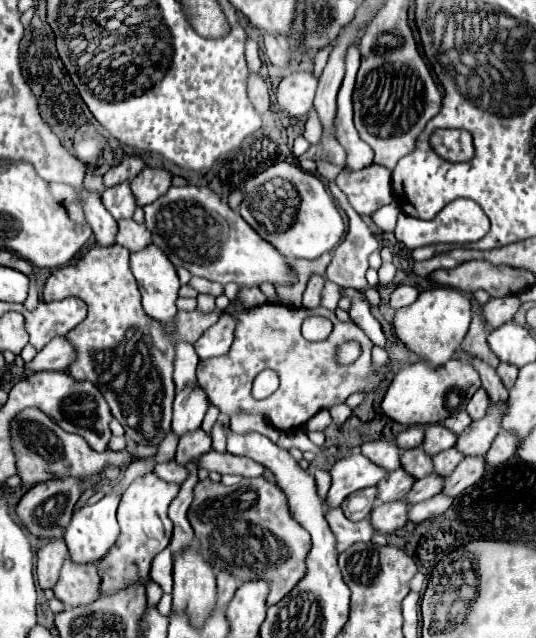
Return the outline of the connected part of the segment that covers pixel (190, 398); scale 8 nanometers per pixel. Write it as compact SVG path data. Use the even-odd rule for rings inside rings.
M189 382L181 392L177 392L173 402L173 430L177 436L199 428L203 416L209 408L205 390L197 382Z

